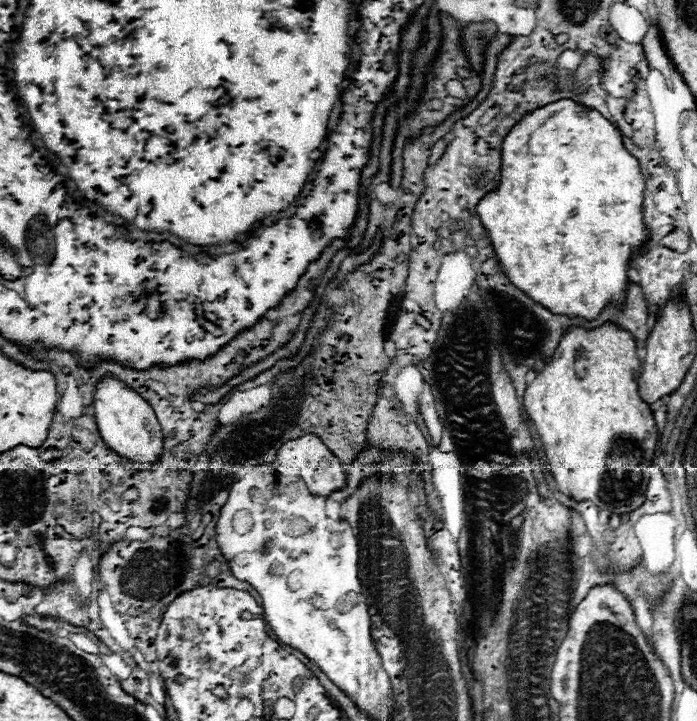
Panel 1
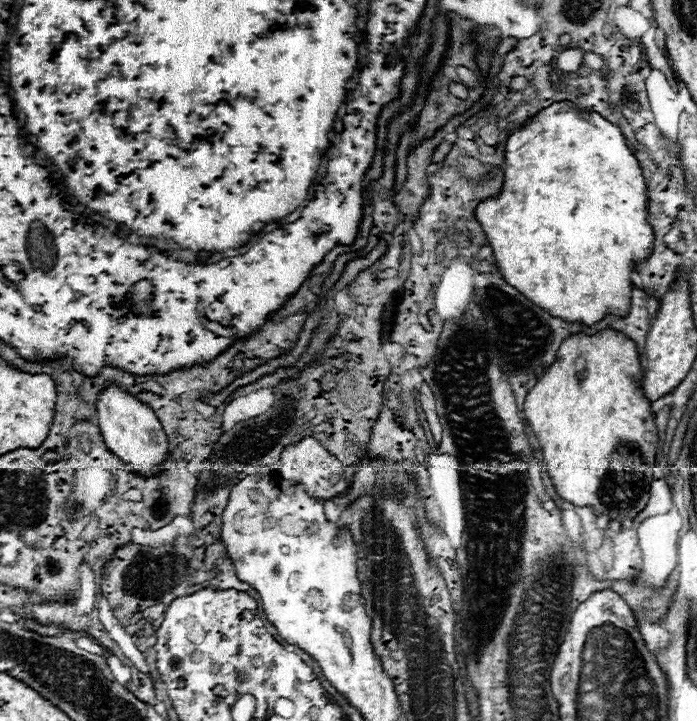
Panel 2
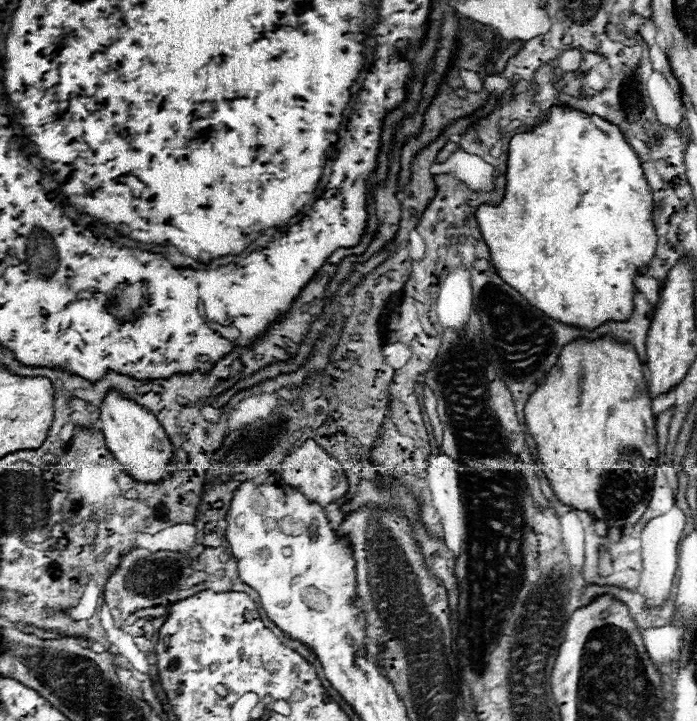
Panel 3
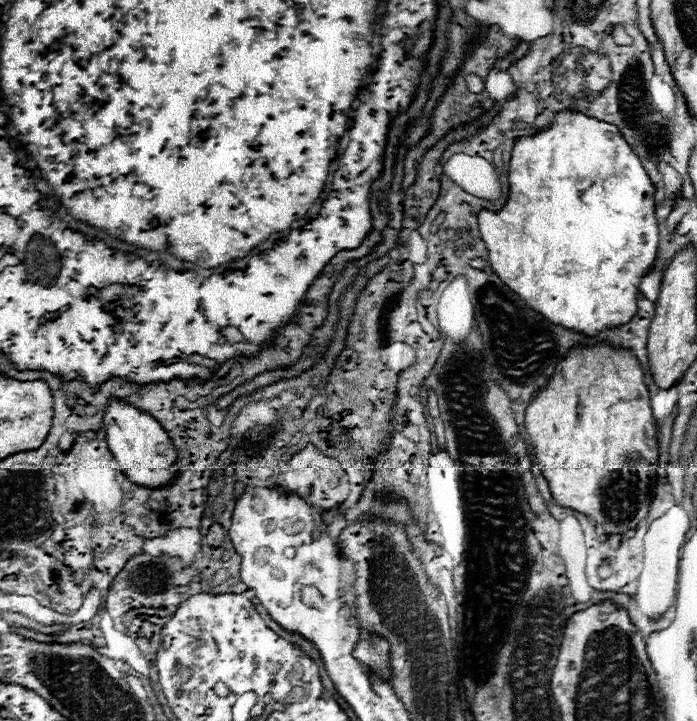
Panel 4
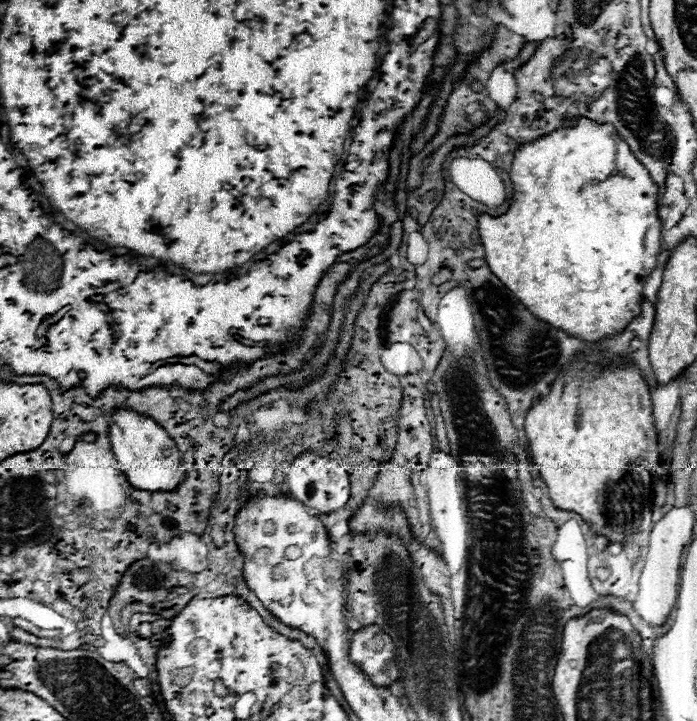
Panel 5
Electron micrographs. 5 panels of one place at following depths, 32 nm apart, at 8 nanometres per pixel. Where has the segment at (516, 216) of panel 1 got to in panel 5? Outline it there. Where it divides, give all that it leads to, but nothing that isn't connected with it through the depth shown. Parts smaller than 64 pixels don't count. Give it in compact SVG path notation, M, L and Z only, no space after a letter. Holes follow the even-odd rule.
M578 118L574 128L556 128L550 134L540 136L534 142L526 142L518 146L514 152L514 160L510 166L510 182L512 182L512 202L508 210L500 216L480 214L478 216L478 230L480 238L486 250L486 262L490 270L526 304L526 308L538 316L540 320L546 320L554 328L562 328L564 332L578 336L586 342L596 342L608 334L618 334L626 324L632 322L634 316L640 314L640 300L642 300L642 284L646 276L656 268L656 258L660 252L660 218L658 218L658 186L652 182L646 168L638 162L638 158L632 154L630 146L618 136L616 128L612 124L596 124L588 118Z

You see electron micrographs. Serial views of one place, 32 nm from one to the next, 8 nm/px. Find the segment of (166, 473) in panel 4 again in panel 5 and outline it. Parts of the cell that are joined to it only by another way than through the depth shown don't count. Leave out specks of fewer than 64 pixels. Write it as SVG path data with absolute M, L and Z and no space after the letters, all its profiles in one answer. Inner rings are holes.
M114 408L110 412L110 448L118 466L126 472L128 482L140 490L172 490L186 476L174 440L170 440L158 422L132 408Z

